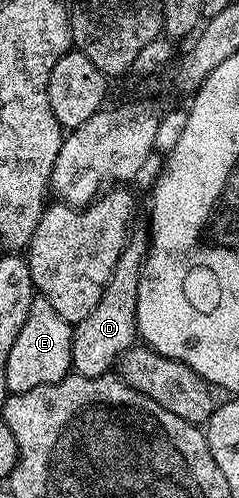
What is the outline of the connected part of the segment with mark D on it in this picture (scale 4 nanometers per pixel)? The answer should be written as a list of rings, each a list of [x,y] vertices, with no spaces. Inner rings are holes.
[[[136,228],[130,234],[127,246],[123,249],[121,259],[117,259],[117,267],[101,295],[101,303],[93,307],[90,315],[85,315],[78,325],[74,326],[71,334],[71,367],[80,377],[105,377],[116,368],[117,362],[128,349],[137,341],[137,287],[139,276],[143,270],[143,261],[147,257],[149,248],[149,233],[146,228]]]

